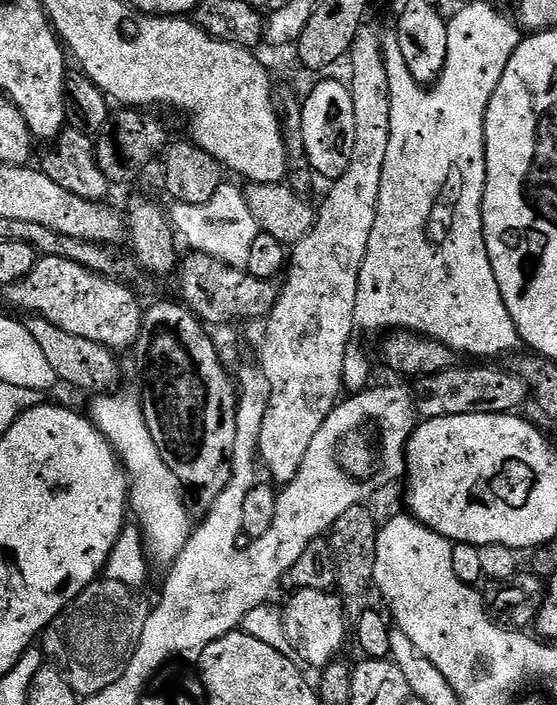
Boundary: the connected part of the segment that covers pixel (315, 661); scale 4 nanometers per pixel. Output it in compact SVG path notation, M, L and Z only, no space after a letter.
M302 590L293 591L288 600L288 605L283 605L284 629L288 641L292 643L292 652L305 665L313 664L316 670L335 661L344 643L350 640L350 620L344 615L343 602L335 591L329 590Z

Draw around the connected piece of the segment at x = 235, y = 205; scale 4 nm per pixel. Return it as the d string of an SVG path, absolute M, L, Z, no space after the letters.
M225 182L218 190L218 194L214 194L214 198L210 198L210 202L202 202L201 204L177 204L173 203L170 208L170 219L172 227L178 233L179 239L184 240L187 246L193 252L201 252L215 260L221 260L223 264L228 264L232 268L247 269L250 262L250 245L254 242L258 231L254 222L254 214L250 214L250 206L246 206L246 198L243 191L239 187L235 188L232 182Z

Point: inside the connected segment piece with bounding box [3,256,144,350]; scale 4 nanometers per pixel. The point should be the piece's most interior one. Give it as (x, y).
(81, 302)

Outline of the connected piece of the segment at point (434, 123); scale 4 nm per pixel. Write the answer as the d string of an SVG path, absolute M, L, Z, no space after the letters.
M468 4L456 17L448 20L448 41L444 55L444 67L440 77L431 87L420 84L406 70L406 61L402 58L402 50L398 46L398 38L394 34L385 35L382 40L386 78L390 78L390 146L386 146L386 164L382 170L382 184L378 194L378 206L374 218L374 230L370 234L370 242L366 250L366 258L362 262L362 270L358 278L358 298L354 306L356 323L368 332L383 330L407 330L417 332L420 336L429 336L446 346L450 346L458 354L464 352L472 358L492 358L488 356L504 356L507 352L515 353L522 341L514 326L514 318L510 318L510 310L506 310L506 302L502 302L502 290L498 290L498 282L494 278L494 270L490 266L490 258L484 241L482 226L482 202L486 186L486 158L484 157L484 119L490 106L490 98L522 39L521 29L511 15L499 12L492 4Z

